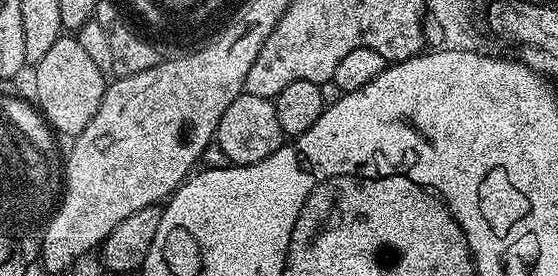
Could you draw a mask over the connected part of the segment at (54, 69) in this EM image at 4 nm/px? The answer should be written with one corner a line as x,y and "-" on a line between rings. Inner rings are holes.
61,36
54,40
50,52
35,63
36,98
40,113
57,135
65,134
68,140
75,140
94,120
94,112
102,104
102,96
106,89
105,71
94,64
94,60
82,48
75,36

